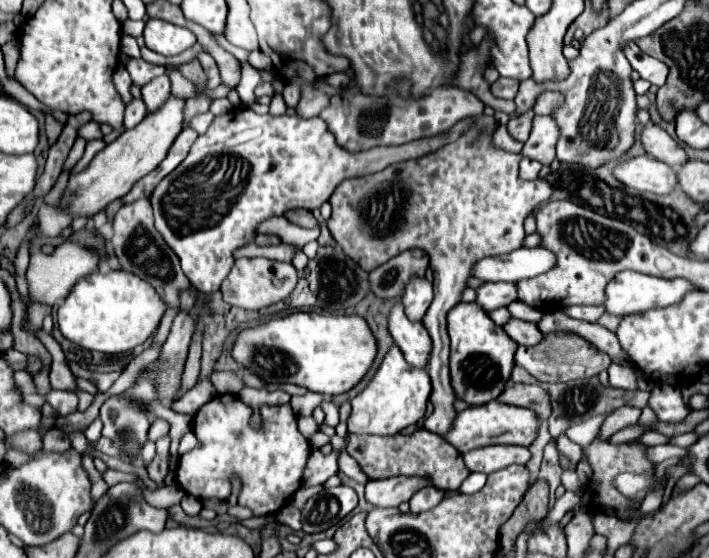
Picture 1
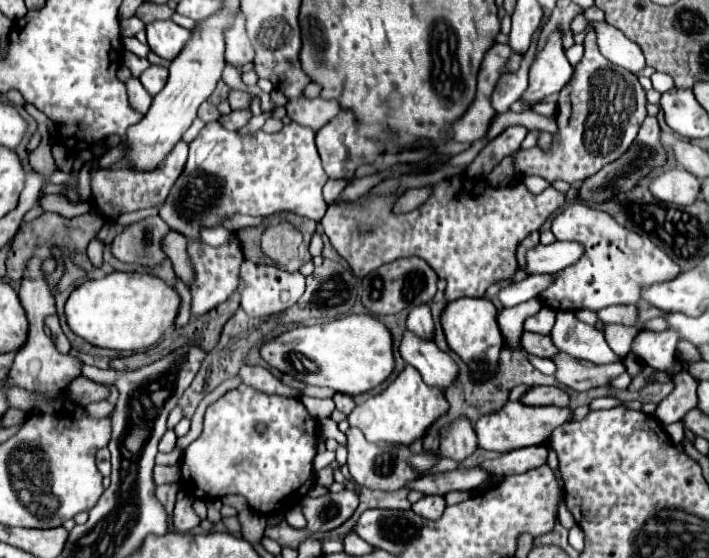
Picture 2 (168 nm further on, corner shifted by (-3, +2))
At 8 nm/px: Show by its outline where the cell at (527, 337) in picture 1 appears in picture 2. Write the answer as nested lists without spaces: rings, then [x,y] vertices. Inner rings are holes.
[[[523,332],[523,348],[539,358],[553,358],[559,354],[559,350],[555,348],[555,344],[551,342],[549,336],[541,336],[541,334],[533,334],[533,332]]]

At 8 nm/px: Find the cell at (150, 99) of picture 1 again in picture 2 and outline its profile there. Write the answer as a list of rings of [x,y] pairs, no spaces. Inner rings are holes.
[[[149,66],[149,68],[139,76],[139,80],[141,80],[143,88],[145,88],[151,96],[155,96],[155,94],[165,86],[165,82],[167,82],[167,68],[163,68],[163,66]]]

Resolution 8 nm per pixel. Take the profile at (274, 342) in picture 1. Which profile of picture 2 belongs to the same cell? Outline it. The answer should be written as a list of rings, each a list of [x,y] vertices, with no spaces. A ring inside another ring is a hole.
[[[351,314],[325,324],[293,328],[267,342],[261,348],[261,356],[295,380],[311,386],[329,386],[349,396],[383,384],[395,368],[391,332],[371,314]]]

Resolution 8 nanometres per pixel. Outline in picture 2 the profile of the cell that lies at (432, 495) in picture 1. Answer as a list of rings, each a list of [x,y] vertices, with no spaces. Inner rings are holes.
[[[425,496],[423,500],[413,504],[413,512],[419,514],[421,518],[427,518],[427,520],[441,518],[443,510],[445,510],[445,498],[443,496]]]

